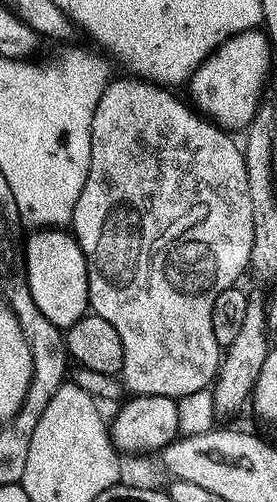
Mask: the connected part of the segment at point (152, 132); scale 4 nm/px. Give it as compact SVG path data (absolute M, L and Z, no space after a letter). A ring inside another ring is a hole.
M128 79L132 81L109 80L102 91L102 99L98 99L98 107L94 107L94 119L90 123L90 167L88 178L82 187L82 195L78 195L78 203L74 207L71 232L76 242L82 247L84 258L88 264L88 304L91 312L96 313L107 323L113 325L121 337L124 348L124 366L122 385L132 395L149 397L181 398L194 391L209 388L215 382L222 360L222 348L214 339L211 311L218 295L233 288L236 281L245 272L249 272L254 247L254 211L250 207L250 183L246 183L246 163L241 146L231 132L219 125L213 125L195 108L183 105L167 88L161 87L145 79Z

